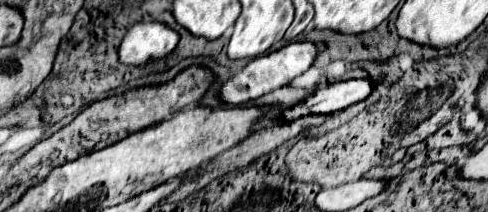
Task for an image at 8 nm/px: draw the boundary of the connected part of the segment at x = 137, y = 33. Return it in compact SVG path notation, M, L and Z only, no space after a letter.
M136 22L126 30L118 46L120 62L146 64L152 58L162 58L176 48L178 38L180 36L162 22Z

